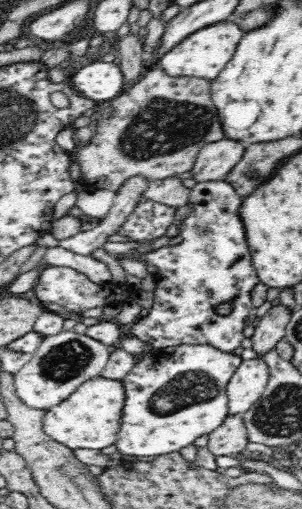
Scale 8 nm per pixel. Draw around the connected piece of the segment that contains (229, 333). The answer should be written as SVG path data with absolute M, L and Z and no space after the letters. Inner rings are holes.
M225 180L200 181L190 191L189 202L193 205L193 215L184 222L184 229L179 233L183 242L170 247L139 253L132 257L130 252L118 253L115 257L120 259L134 259L138 262L155 265L160 269L156 275L157 288L154 291L154 304L145 318L140 319L131 327L130 335L136 335L138 339L151 343L156 349L162 349L175 345L208 344L216 349L233 352L240 345L244 337L246 319L252 309L249 291L258 283L259 277L251 263L251 256L246 243L245 231L238 217L238 209L241 204L240 197L234 187ZM232 301L233 310L229 315L220 316L214 312L214 307Z

